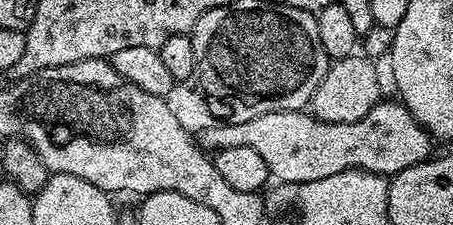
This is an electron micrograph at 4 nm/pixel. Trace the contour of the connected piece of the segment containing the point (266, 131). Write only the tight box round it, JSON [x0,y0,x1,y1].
[201,99,433,185]

